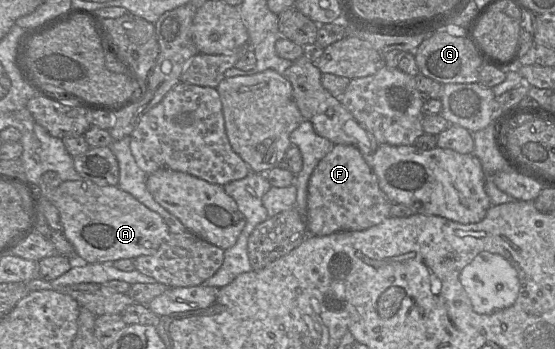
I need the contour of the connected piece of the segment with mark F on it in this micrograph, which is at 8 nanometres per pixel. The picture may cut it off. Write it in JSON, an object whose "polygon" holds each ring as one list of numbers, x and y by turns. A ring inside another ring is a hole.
{"polygon":[[336,144,314,168,308,182,306,225,309,235,327,236,343,231,362,231,390,217,392,202,353,145]]}

